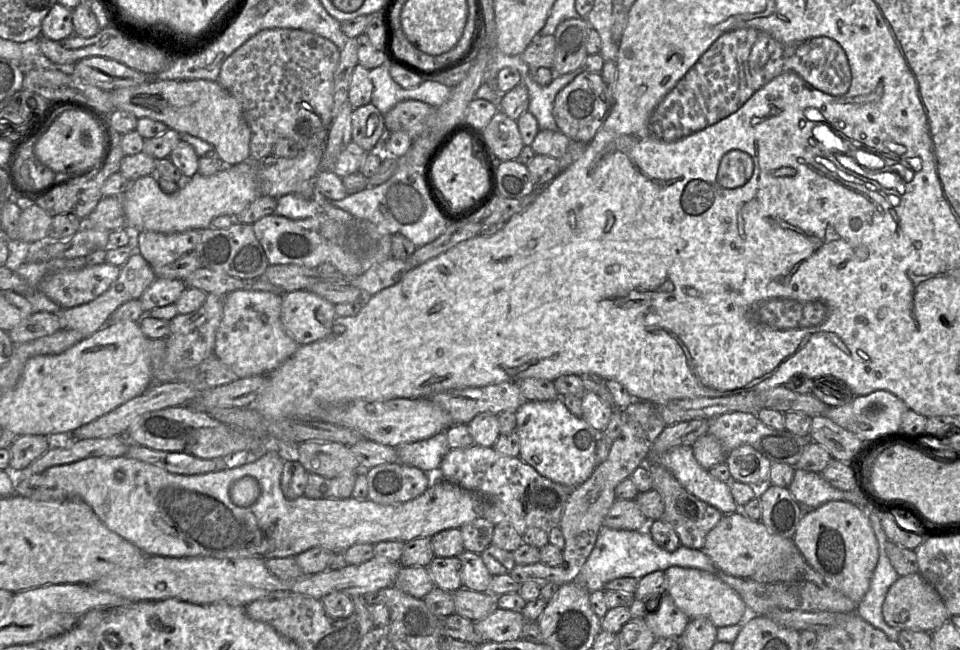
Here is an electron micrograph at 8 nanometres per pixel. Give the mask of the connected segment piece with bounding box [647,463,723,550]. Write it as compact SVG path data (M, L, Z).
M647 463L647 465L653 480L653 489L661 495L664 502L664 513L661 520L672 526L681 545L701 550L707 534L720 521L723 513L690 494L663 466L655 463Z

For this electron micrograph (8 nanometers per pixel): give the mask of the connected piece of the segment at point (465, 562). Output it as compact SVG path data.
M464 550L457 557L461 562L462 587L477 592L488 592L492 575L486 568L480 554Z

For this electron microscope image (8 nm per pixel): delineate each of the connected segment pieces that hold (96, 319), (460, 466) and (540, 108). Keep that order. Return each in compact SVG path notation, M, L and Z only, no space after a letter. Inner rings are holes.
M133 253L132 256L120 268L118 278L111 284L107 291L96 299L72 308L61 309L57 313L62 329L72 329L81 332L85 338L89 337L102 327L104 327L112 313L122 304L139 299L143 292L156 280L153 268L139 254Z
M473 443L466 448L450 449L436 474L483 499L483 517L494 525L510 525L520 535L530 528L546 531L560 525L572 489L540 475L519 456L506 456L493 446Z
M583 66L573 72L555 77L546 86L539 85L533 78L534 71L525 71L523 83L529 95L528 110L537 120L539 129L557 131L553 116L553 104L557 93L569 84L578 74L585 71Z

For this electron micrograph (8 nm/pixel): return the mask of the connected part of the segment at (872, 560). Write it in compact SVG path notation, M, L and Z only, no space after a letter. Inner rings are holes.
M844 500L826 502L802 515L792 539L828 586L856 603L863 599L879 558L877 539L864 510Z

